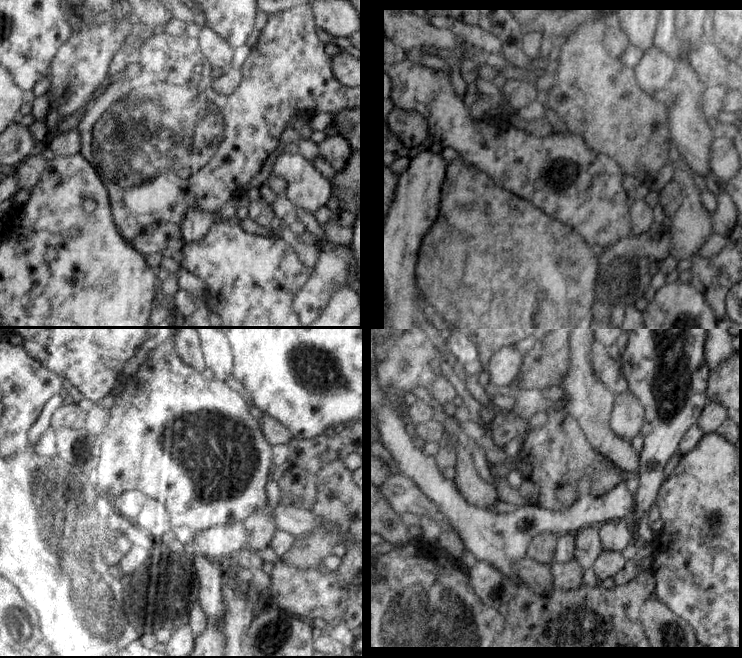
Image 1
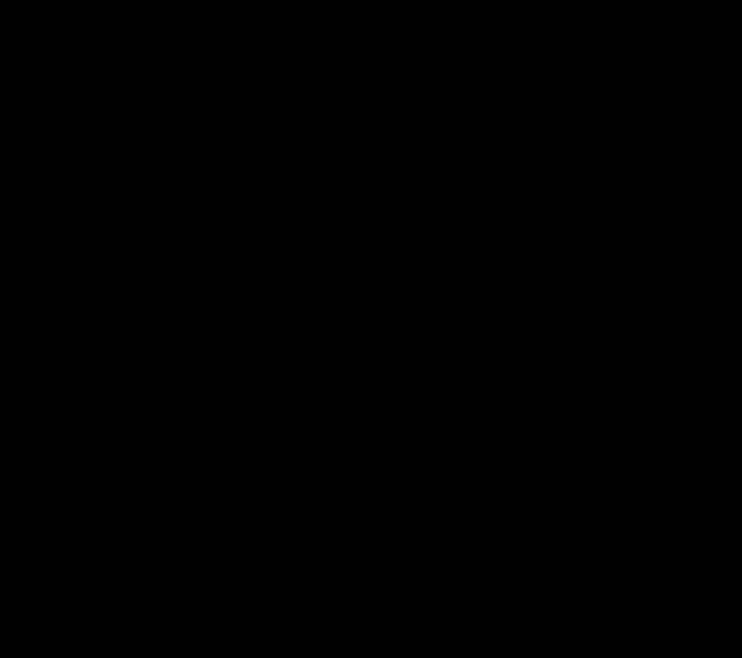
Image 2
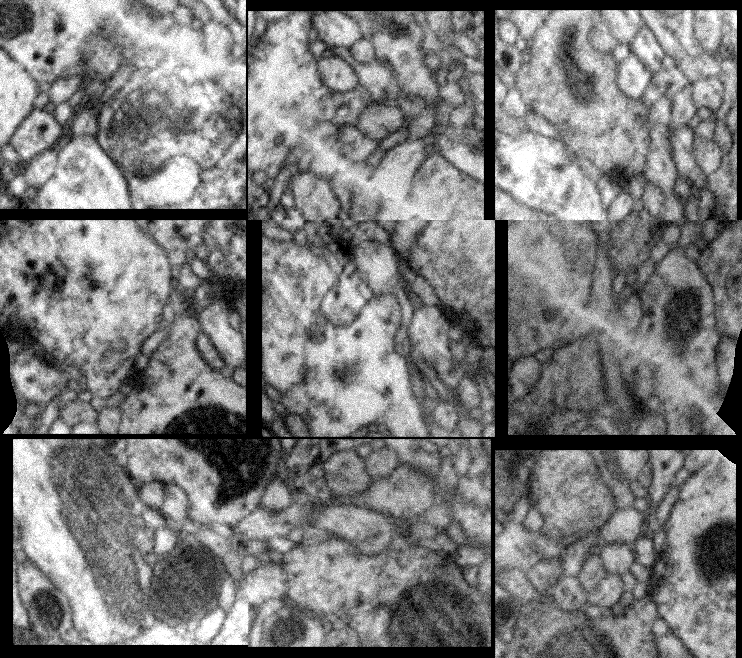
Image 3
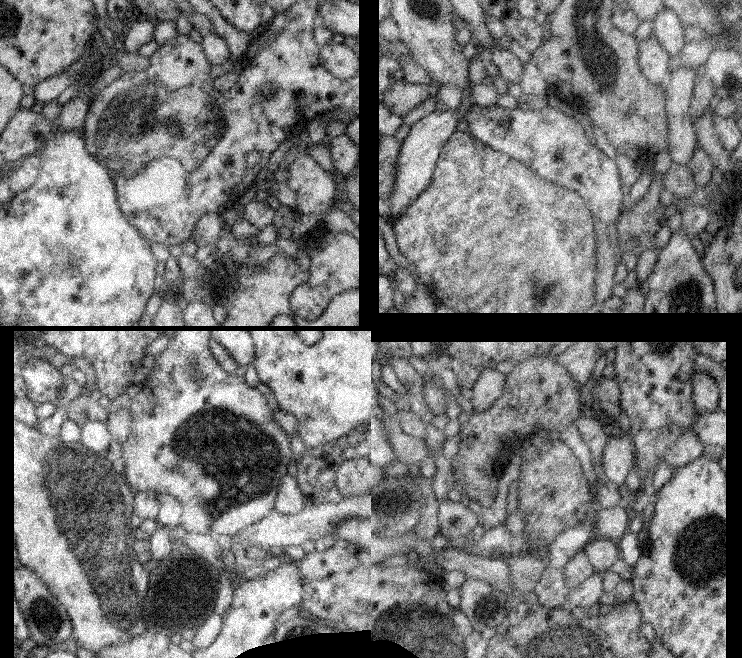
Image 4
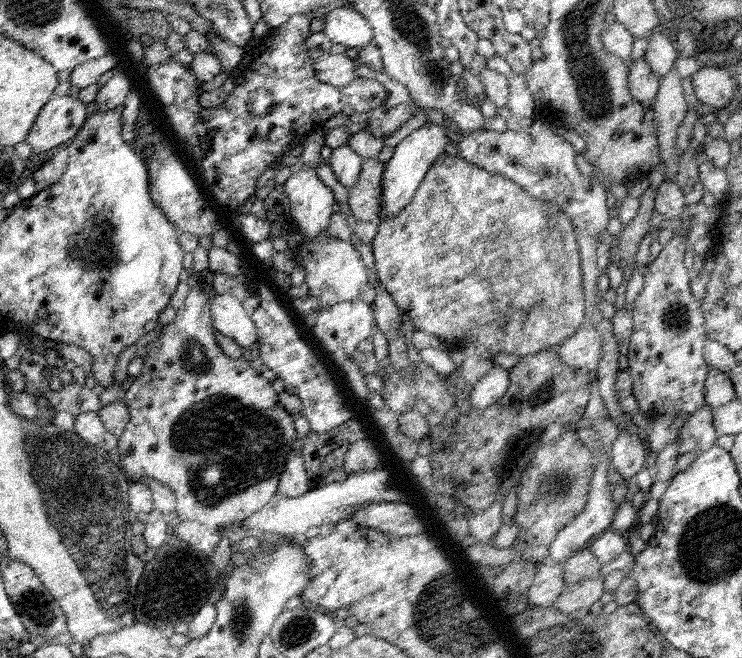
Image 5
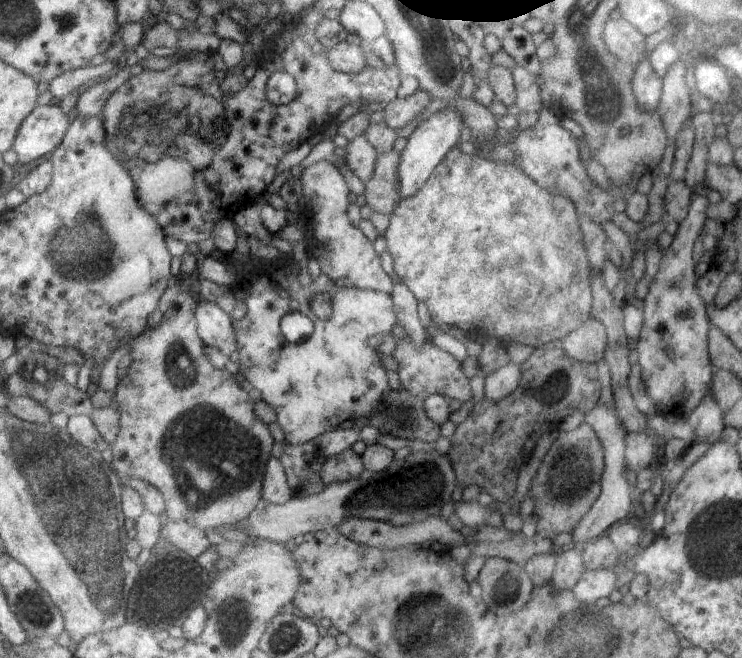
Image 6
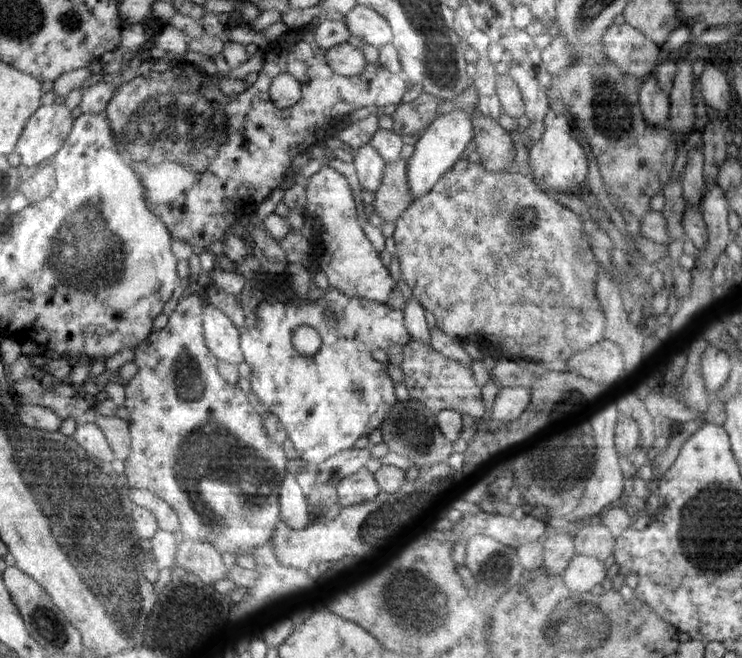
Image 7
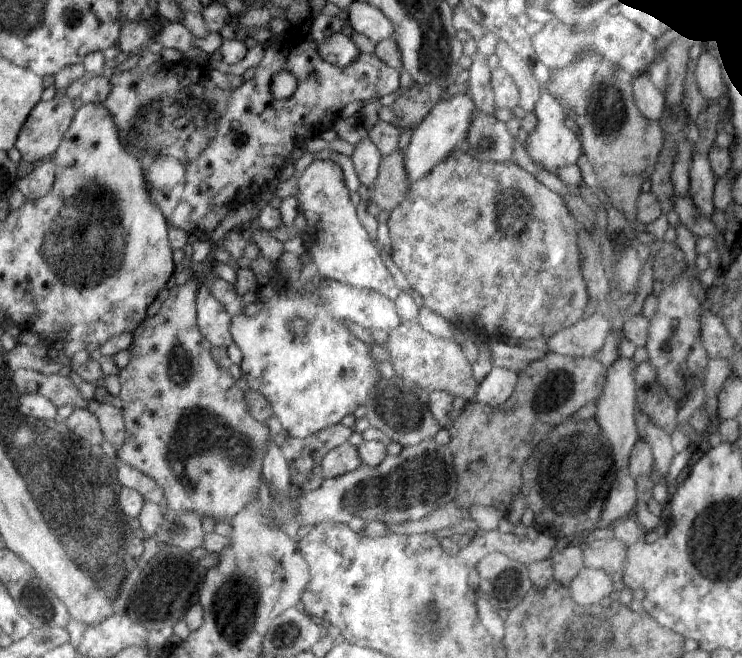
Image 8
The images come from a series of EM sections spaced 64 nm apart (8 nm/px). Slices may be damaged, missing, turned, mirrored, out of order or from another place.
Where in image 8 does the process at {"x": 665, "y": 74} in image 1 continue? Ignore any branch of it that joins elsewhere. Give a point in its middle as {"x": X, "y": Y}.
{"x": 651, "y": 101}

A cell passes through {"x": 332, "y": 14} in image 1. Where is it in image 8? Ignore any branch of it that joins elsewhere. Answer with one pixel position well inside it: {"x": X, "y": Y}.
{"x": 370, "y": 20}

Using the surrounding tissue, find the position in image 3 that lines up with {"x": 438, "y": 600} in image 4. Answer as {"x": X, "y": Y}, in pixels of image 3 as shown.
{"x": 457, "y": 580}

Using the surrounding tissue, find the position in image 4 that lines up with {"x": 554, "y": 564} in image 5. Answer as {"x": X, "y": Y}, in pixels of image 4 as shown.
{"x": 557, "y": 564}

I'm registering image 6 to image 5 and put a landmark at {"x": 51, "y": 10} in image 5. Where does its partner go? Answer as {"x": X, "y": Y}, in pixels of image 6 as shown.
{"x": 26, "y": 26}

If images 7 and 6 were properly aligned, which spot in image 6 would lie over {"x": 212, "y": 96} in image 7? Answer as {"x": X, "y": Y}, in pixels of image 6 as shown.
{"x": 209, "y": 92}

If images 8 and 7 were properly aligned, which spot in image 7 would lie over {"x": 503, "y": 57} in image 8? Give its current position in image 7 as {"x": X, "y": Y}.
{"x": 508, "y": 65}

